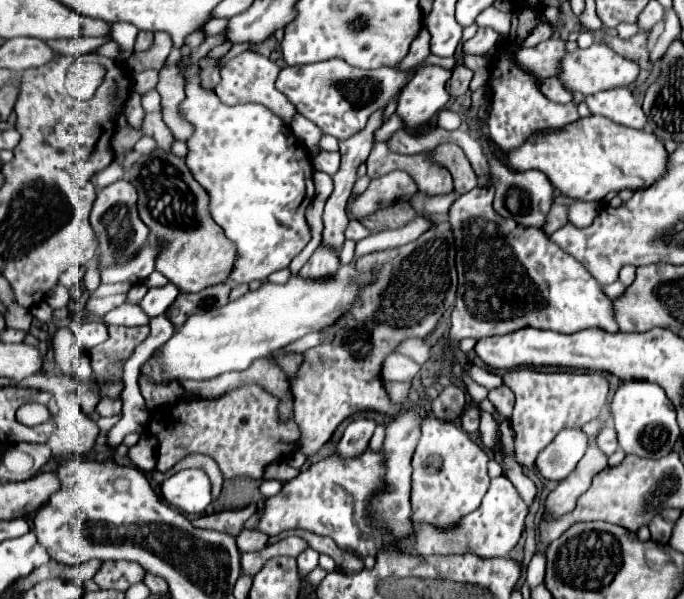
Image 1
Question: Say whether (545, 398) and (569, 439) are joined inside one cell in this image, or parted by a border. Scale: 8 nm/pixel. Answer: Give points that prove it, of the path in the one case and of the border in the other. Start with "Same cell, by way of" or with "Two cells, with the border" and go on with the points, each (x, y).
Two cells, with the border (534, 468), (538, 454), (546, 446), (549, 446), (550, 442), (562, 430), (582, 429)

